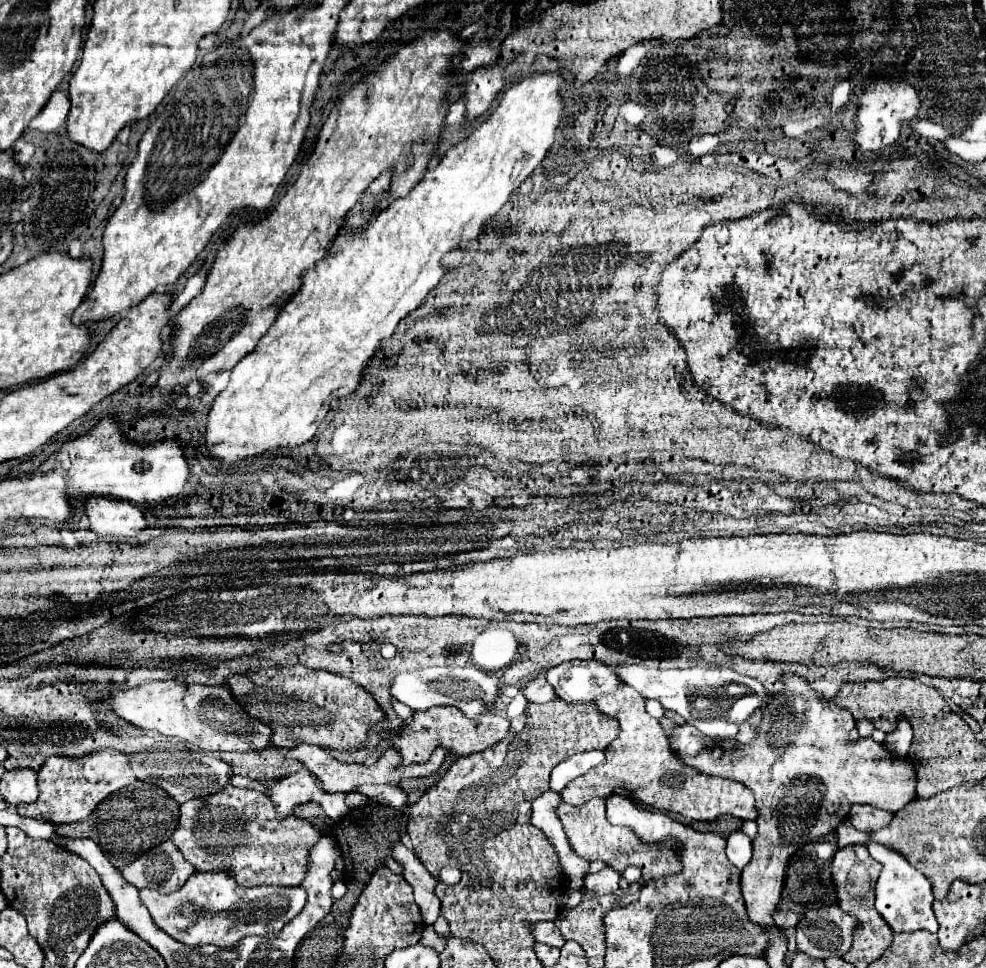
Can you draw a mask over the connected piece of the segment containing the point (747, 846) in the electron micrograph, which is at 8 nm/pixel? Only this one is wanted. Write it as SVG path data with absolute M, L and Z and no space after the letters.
M735 830L727 838L727 858L733 866L745 868L745 864L751 860L751 838L743 830Z

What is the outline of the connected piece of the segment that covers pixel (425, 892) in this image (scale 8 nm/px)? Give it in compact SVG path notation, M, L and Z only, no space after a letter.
M401 842L393 846L393 858L397 858L397 862L403 864L403 870L405 870L403 878L415 890L415 902L421 908L425 924L433 924L439 916L439 906L441 906L435 894L435 886L439 878L433 878L429 870L419 862L419 858L411 850L407 850Z

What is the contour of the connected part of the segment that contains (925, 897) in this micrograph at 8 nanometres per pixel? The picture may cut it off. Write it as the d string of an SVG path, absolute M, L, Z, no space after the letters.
M869 840L868 851L874 859L881 864L881 876L877 879L875 886L875 906L877 912L885 918L885 922L893 928L893 932L915 932L915 930L927 930L927 932L937 932L937 920L931 908L933 902L933 892L931 892L931 882L921 874L917 868L913 868L901 854L893 852L893 849L881 846L873 840Z

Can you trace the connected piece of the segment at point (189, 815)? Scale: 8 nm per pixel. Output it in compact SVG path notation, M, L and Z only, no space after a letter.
M227 784L225 790L219 794L211 794L209 798L187 800L185 804L181 804L179 824L171 836L173 844L183 852L185 860L191 862L197 870L223 870L231 874L241 886L299 886L307 870L309 850L319 838L321 834L309 824L309 820L295 814L281 820L277 818L269 798L263 792L251 788L235 788L231 784Z

